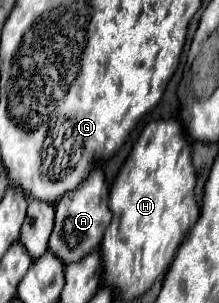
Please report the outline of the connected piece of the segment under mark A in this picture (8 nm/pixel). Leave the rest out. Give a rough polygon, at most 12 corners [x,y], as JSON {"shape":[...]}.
{"shape":[[92,171],[56,207],[48,241],[64,265],[96,251],[112,219]]}

